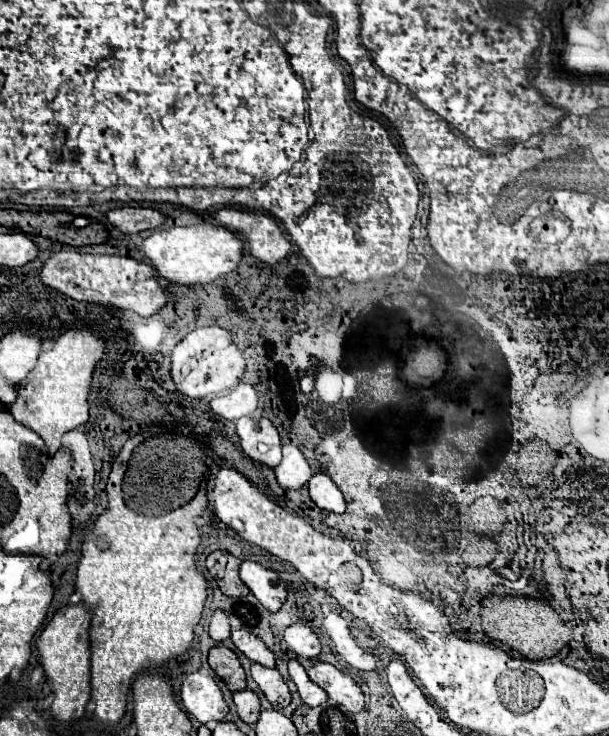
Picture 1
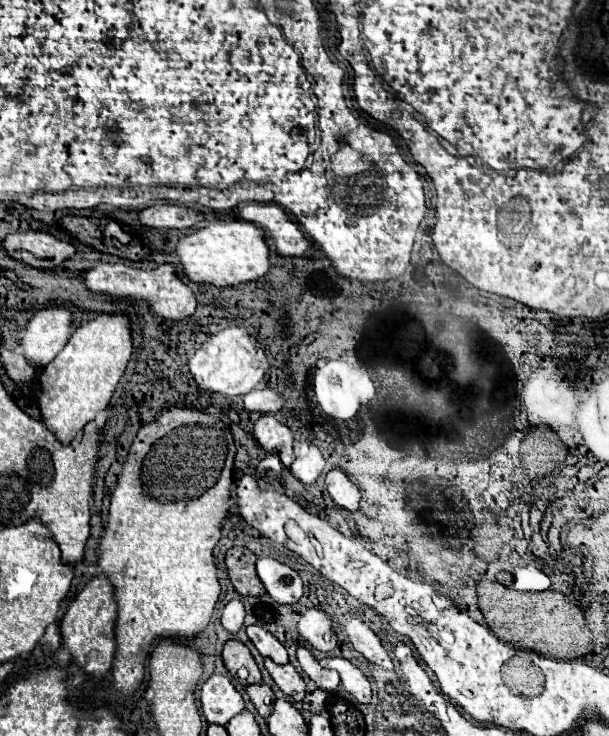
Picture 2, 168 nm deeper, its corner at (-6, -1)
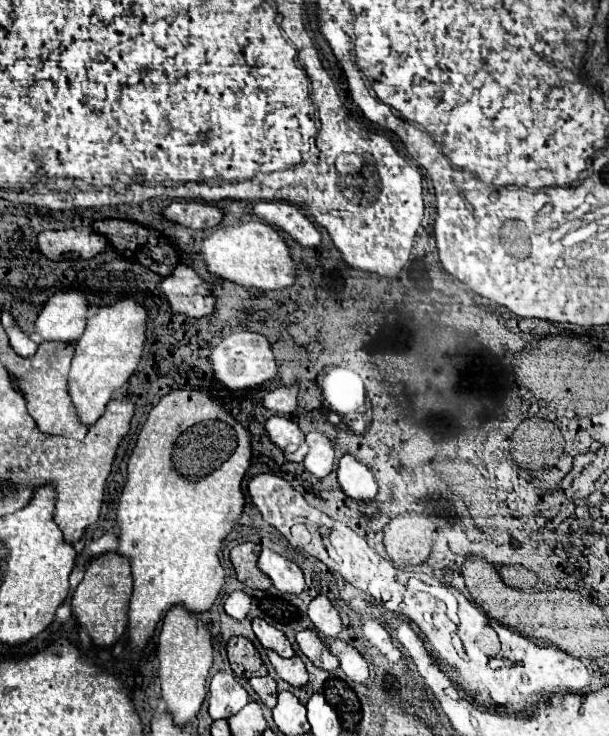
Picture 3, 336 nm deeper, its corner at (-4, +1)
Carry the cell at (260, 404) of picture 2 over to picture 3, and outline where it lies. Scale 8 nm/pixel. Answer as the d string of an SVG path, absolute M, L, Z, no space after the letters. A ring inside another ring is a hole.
M279 386L263 398L263 406L275 414L293 414L297 410L299 386Z

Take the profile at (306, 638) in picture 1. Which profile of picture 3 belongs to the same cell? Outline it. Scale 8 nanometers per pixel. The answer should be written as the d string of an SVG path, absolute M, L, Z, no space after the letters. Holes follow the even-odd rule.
M319 594L311 604L309 604L309 618L311 622L315 624L315 628L327 636L327 638L335 638L341 628L343 628L343 622L341 622L341 616L339 616L339 610L331 604L331 600L323 594Z

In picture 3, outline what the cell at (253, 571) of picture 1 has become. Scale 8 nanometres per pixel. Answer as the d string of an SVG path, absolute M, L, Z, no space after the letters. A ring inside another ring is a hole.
M265 548L259 556L259 568L271 578L273 586L281 592L289 592L289 594L299 594L305 588L305 578L301 568L287 560L285 556Z

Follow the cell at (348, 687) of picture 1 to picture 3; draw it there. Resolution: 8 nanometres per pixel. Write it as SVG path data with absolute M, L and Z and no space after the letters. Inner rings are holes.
M333 640L331 642L331 652L339 658L341 670L355 682L365 682L369 678L369 666L367 660L359 654L355 646L351 646L345 640Z

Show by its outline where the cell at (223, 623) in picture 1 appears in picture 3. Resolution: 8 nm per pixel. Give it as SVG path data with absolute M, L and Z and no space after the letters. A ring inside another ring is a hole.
M233 592L225 600L225 612L235 620L243 620L247 616L249 608L251 608L251 596L247 596L245 592Z

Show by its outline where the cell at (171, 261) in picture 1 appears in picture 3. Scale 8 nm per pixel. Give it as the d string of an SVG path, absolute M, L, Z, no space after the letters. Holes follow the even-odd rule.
M255 220L239 226L217 226L213 234L203 240L201 248L209 272L235 284L261 290L283 290L295 284L297 266L291 250L285 244L285 238L265 222Z

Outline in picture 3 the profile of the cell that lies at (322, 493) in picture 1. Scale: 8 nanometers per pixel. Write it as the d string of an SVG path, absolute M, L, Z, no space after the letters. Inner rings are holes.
M345 454L339 460L337 478L343 488L343 492L353 500L371 500L377 494L377 480L373 476L373 470L359 462L353 454Z

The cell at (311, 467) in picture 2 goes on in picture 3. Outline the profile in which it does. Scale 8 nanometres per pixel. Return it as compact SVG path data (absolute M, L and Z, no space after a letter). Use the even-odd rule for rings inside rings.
M309 432L307 434L307 444L309 444L309 454L303 460L305 468L311 474L315 474L317 478L325 478L335 468L333 442L319 432Z

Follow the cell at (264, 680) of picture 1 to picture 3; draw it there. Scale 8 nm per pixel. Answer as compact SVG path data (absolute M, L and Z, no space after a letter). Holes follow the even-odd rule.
M271 650L271 652L269 652L269 660L271 660L273 668L277 670L277 674L279 674L285 682L289 682L291 686L301 688L301 686L307 684L309 674L307 674L305 664L303 664L303 660L301 660L299 656L293 656L293 658L281 658L277 652Z

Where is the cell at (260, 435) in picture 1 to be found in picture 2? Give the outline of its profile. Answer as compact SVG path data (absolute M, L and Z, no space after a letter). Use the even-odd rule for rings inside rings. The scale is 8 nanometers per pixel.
M263 414L255 422L253 434L263 450L281 456L283 466L289 466L293 462L293 434L285 424L277 422L271 414Z

